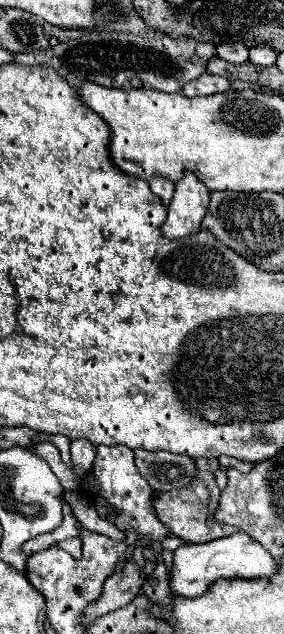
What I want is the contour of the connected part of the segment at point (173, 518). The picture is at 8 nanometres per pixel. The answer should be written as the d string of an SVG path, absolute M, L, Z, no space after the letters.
M196 473L194 481L178 491L166 491L166 493L158 493L158 497L154 497L152 505L156 511L156 517L160 519L160 523L178 539L182 539L184 543L208 543L226 535L232 535L232 527L228 525L220 525L212 519L216 507L218 507L218 497L220 491L216 487L214 475L212 473Z

